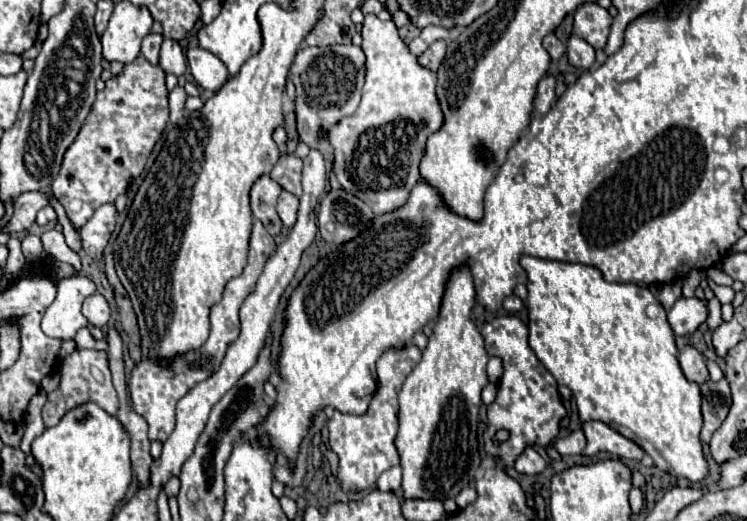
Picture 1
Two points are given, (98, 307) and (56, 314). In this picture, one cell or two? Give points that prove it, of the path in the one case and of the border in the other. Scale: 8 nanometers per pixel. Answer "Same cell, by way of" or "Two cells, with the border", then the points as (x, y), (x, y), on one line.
Two cells, with the border (90, 325), (88, 320), (86, 320), (86, 317), (82, 314), (81, 309), (84, 300), (87, 299), (89, 295), (92, 295), (94, 292), (97, 291)

